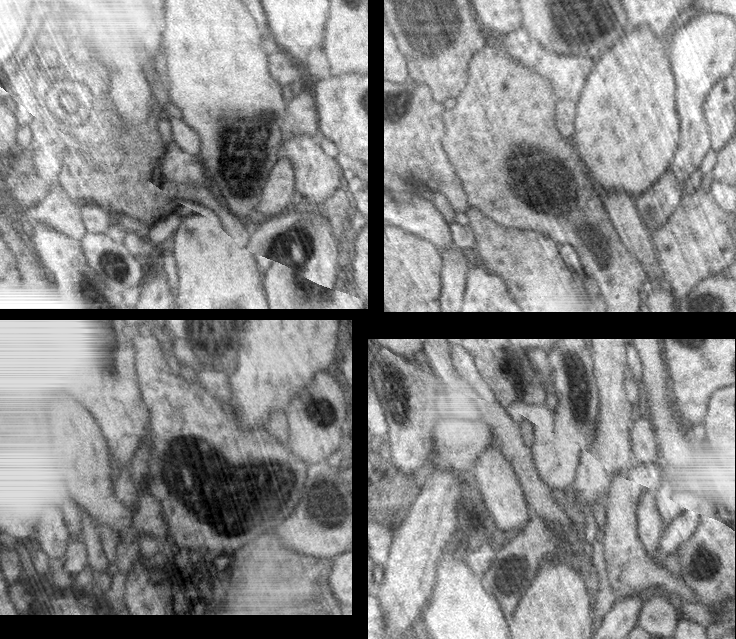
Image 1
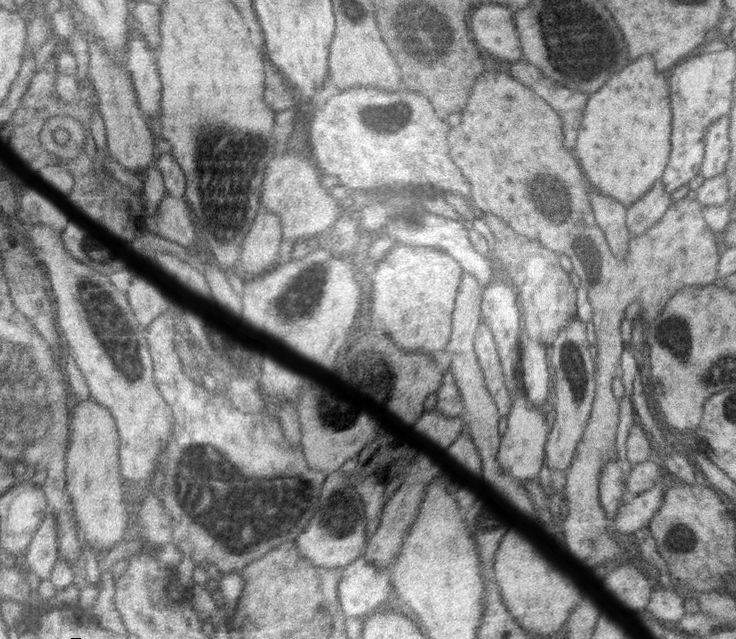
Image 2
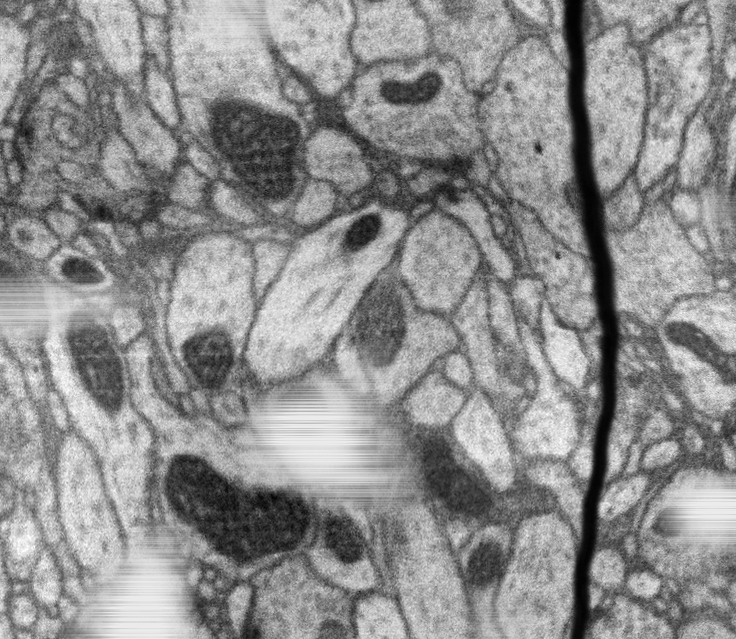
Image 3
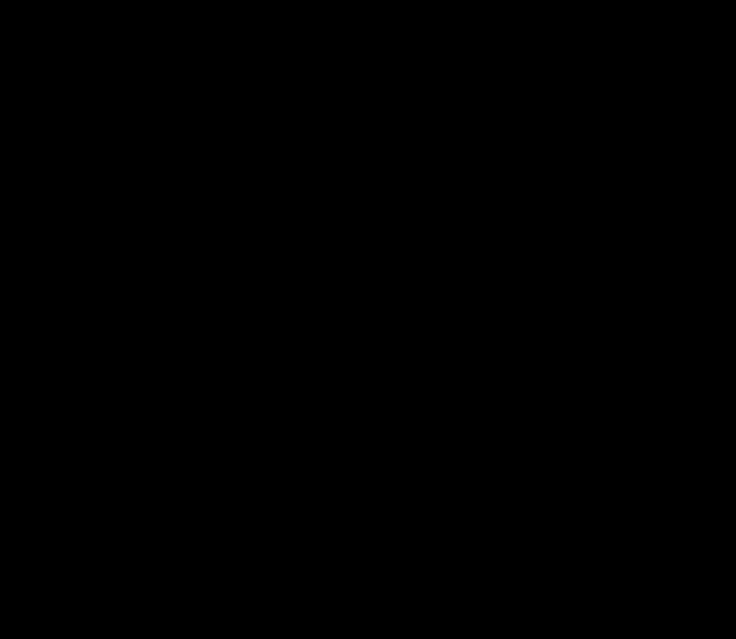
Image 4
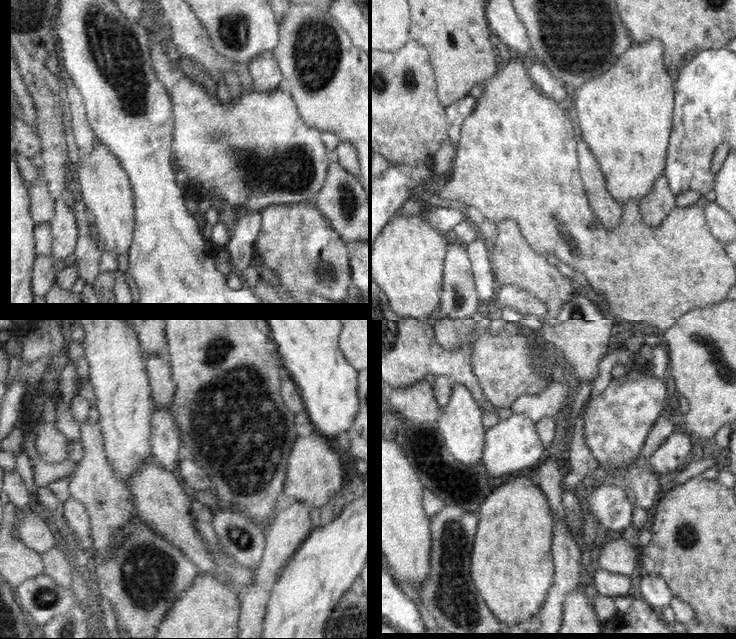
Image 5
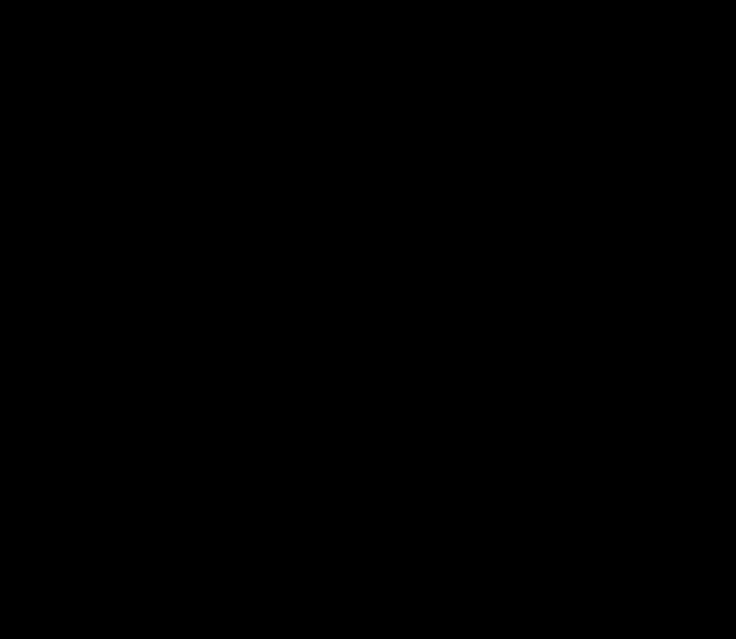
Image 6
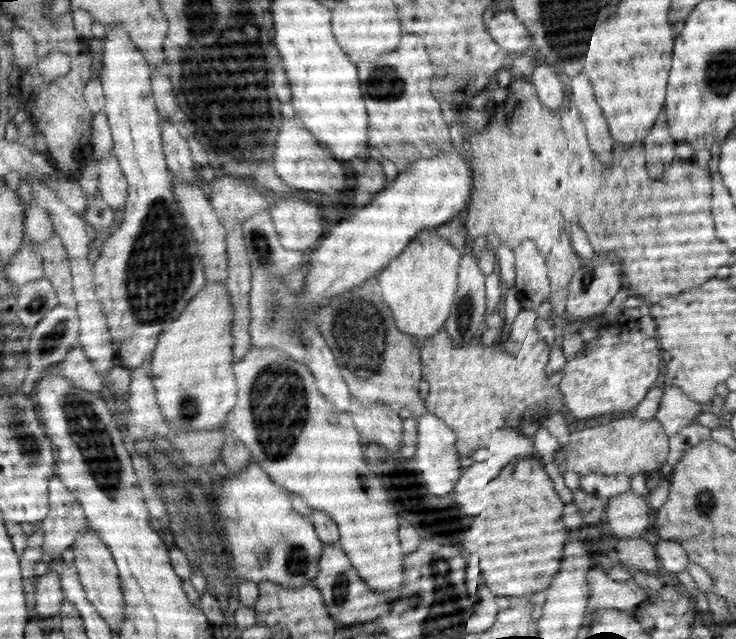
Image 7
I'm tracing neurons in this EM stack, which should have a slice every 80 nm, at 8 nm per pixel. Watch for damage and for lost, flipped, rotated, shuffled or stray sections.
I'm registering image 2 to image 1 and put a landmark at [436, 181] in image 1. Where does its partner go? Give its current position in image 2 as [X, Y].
[447, 193]

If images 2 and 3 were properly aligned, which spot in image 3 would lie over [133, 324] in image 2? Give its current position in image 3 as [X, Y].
[114, 342]

